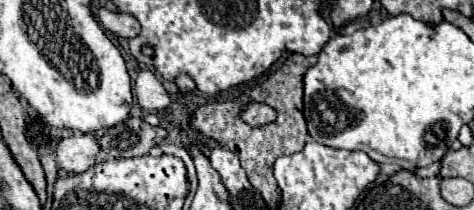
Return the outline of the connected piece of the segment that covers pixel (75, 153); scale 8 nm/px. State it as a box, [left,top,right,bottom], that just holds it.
[57,133,99,173]

